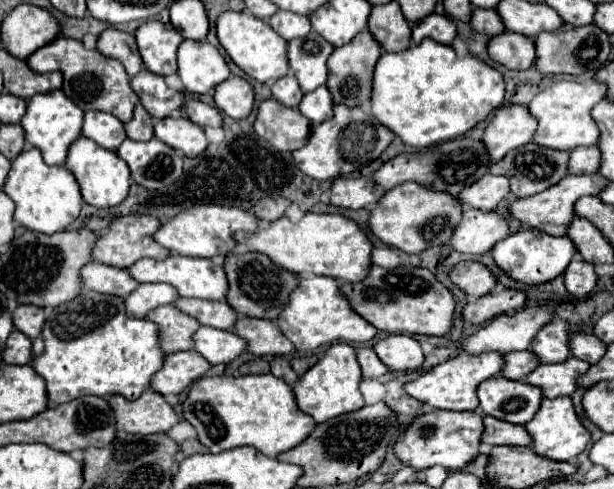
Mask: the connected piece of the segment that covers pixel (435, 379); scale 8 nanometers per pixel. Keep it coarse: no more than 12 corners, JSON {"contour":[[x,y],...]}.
{"contour":[[460,352],[404,390],[440,410],[476,410],[502,352]]}

